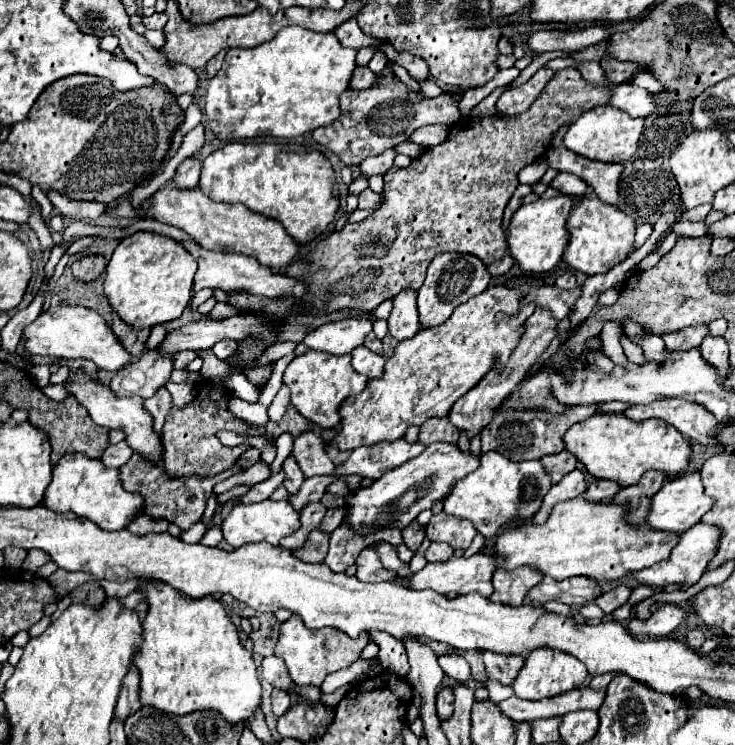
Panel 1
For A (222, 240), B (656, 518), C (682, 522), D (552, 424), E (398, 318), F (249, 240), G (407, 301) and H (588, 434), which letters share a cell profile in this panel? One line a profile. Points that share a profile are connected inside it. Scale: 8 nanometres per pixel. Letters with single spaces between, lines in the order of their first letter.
A F
B C
D
E G
H

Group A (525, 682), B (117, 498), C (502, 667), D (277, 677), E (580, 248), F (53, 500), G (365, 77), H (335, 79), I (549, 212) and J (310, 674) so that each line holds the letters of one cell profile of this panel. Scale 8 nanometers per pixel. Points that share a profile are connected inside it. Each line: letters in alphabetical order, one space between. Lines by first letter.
A
B F
C
D
E
G
H
I
J

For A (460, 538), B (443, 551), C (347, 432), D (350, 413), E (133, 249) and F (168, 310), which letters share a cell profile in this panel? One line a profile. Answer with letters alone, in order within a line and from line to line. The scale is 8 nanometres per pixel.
A
B
C D
E F

